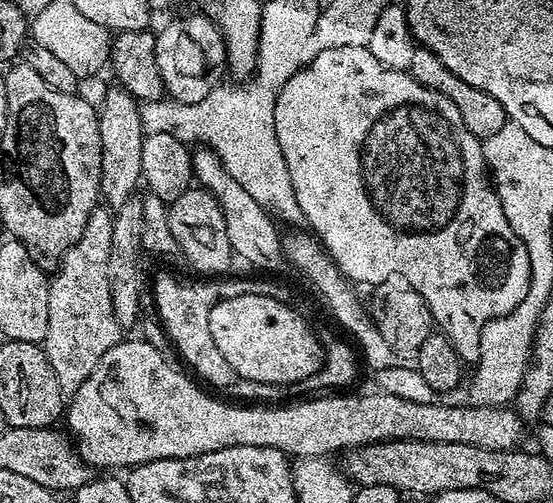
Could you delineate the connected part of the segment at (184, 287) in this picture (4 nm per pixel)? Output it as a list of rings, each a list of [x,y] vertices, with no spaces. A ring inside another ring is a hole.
[[[162,269],[162,272],[154,279],[154,307],[158,310],[159,317],[162,318],[162,327],[166,330],[167,337],[174,342],[175,349],[182,354],[183,361],[187,363],[185,366],[203,384],[211,383],[211,385],[206,384],[211,388],[229,388],[236,378],[232,365],[224,361],[224,353],[220,353],[220,349],[216,349],[216,341],[212,341],[212,329],[210,328],[212,309],[221,299],[257,295],[259,291],[262,291],[262,287],[256,287],[248,277],[230,278],[214,277],[209,281],[198,281],[202,283],[194,283],[189,287],[188,284],[181,283],[174,273]]]

